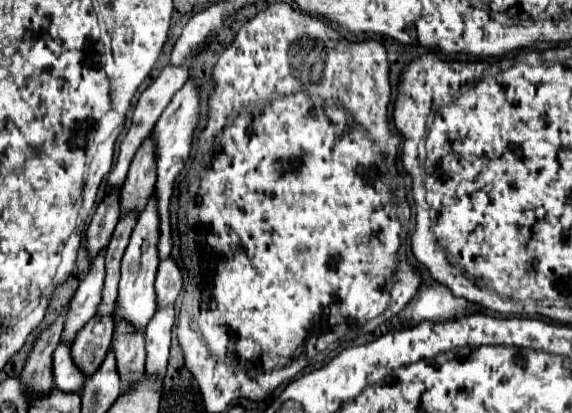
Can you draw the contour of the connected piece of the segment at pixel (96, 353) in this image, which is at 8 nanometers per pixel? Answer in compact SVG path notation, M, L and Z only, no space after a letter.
M96 314L86 322L86 326L78 332L78 338L72 346L72 358L80 370L84 370L88 376L96 372L96 368L102 364L110 342L112 342L112 316L100 316Z

